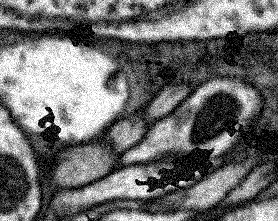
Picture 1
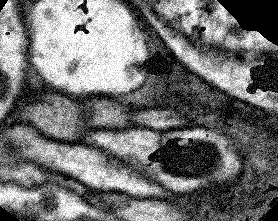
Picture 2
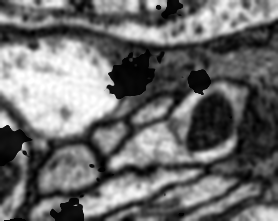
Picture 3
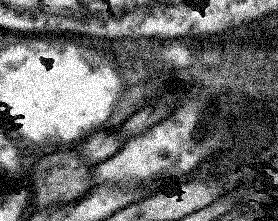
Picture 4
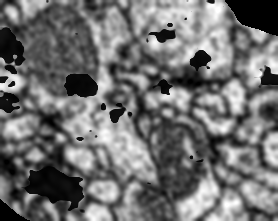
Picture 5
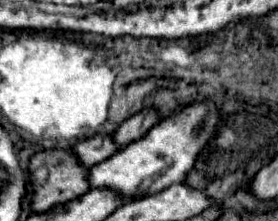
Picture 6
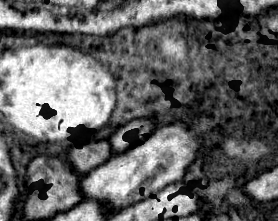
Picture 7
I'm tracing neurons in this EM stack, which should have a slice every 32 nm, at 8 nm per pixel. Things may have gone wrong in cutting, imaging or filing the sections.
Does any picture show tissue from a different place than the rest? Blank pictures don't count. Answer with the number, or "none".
5

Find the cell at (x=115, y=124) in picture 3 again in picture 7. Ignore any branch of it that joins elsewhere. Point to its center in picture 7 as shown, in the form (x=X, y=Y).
(x=84, y=158)

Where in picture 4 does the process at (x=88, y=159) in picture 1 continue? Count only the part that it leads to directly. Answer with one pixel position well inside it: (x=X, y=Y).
(x=62, y=176)

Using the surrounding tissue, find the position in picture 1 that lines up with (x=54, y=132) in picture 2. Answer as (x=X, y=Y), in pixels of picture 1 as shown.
(x=83, y=180)

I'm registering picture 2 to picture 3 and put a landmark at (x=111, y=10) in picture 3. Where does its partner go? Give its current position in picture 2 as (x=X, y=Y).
(x=173, y=17)

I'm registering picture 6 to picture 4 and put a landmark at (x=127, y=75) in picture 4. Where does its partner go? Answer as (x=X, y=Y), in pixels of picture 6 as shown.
(x=125, y=73)

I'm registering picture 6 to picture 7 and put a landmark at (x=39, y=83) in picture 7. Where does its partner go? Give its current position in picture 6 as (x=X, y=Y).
(x=40, y=80)

